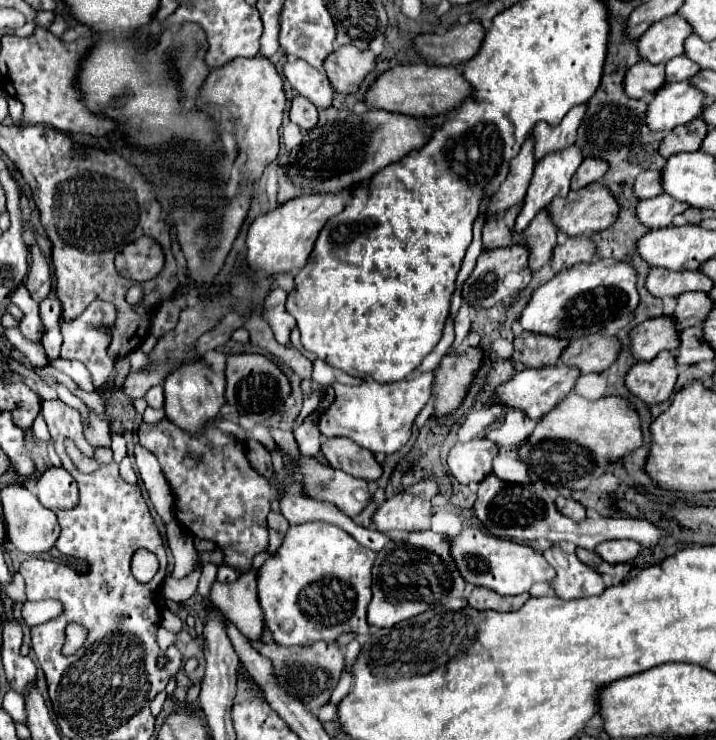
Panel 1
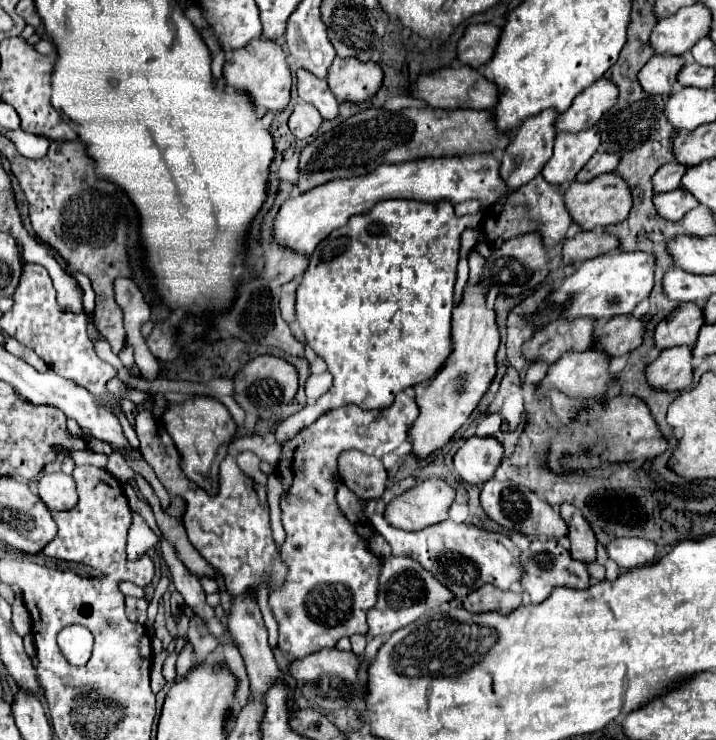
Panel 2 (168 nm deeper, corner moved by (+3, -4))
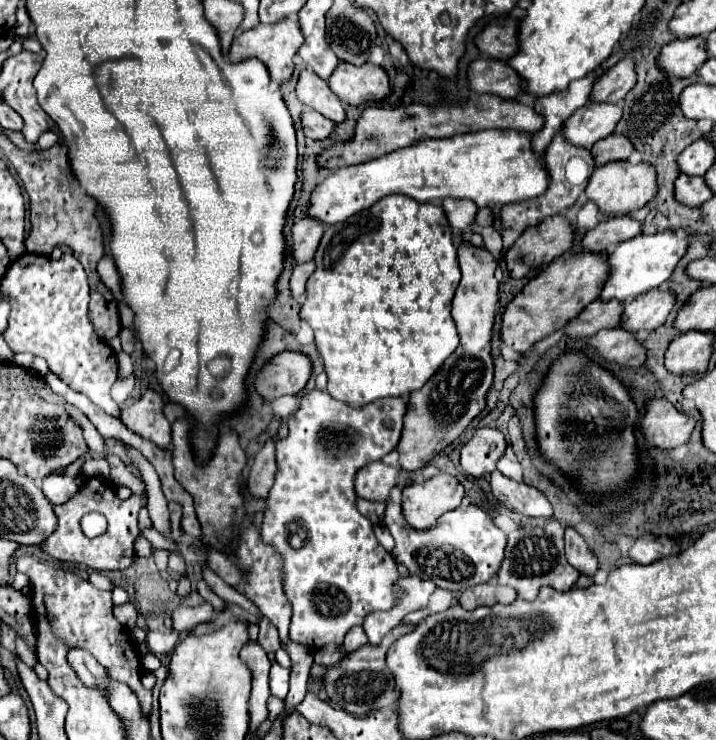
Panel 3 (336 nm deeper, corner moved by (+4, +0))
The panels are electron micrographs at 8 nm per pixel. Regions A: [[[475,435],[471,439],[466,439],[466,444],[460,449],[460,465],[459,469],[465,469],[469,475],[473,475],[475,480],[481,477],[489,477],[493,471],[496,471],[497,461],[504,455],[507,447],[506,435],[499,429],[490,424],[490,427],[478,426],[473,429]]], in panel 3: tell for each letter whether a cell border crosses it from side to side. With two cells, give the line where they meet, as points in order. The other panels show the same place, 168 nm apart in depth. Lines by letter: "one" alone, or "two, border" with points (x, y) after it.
A: one

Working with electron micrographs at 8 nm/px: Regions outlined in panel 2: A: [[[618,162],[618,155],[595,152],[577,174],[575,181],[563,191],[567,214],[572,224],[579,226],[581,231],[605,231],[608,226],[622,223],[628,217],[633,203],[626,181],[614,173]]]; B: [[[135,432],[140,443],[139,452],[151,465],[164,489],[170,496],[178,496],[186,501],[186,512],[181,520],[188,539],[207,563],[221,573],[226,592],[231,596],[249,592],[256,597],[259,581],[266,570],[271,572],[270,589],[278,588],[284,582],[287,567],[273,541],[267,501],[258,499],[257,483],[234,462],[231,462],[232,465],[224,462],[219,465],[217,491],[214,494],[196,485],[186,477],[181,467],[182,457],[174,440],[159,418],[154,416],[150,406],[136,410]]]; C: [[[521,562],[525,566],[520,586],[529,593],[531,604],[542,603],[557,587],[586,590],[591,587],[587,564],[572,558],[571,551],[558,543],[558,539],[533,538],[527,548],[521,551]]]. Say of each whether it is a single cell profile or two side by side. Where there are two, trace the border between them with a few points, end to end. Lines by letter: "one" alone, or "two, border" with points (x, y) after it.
A: two, border (613, 172), (605, 172), (586, 182), (575, 181)
B: one
C: one

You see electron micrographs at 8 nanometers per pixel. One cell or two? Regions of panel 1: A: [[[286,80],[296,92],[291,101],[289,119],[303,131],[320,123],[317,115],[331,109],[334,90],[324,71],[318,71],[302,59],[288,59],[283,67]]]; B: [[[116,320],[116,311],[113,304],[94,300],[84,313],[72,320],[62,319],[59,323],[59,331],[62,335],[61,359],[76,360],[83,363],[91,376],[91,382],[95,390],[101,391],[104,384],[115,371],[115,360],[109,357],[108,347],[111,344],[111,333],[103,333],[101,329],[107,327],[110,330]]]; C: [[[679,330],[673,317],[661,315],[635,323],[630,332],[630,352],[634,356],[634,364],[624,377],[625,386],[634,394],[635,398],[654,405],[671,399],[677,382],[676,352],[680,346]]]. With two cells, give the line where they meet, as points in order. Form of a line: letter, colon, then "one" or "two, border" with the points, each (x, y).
A: two, border (296, 94), (306, 97), (321, 112)
B: one
C: two, border (675, 352), (672, 349), (663, 349), (650, 360), (635, 361)

